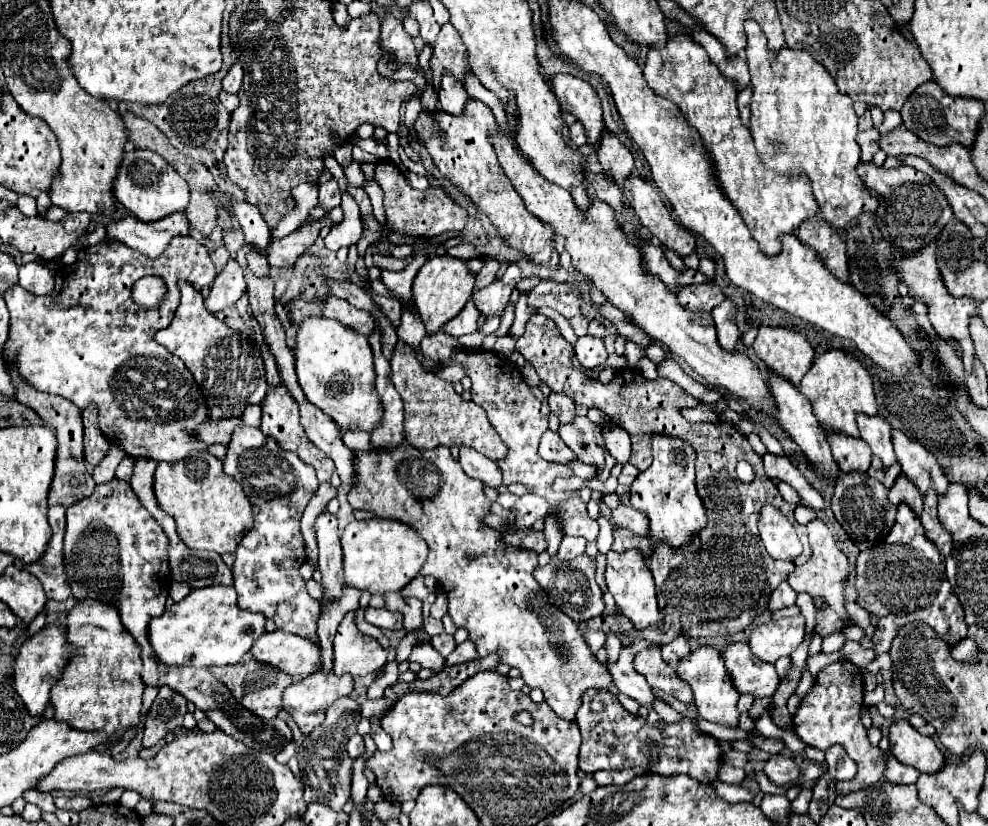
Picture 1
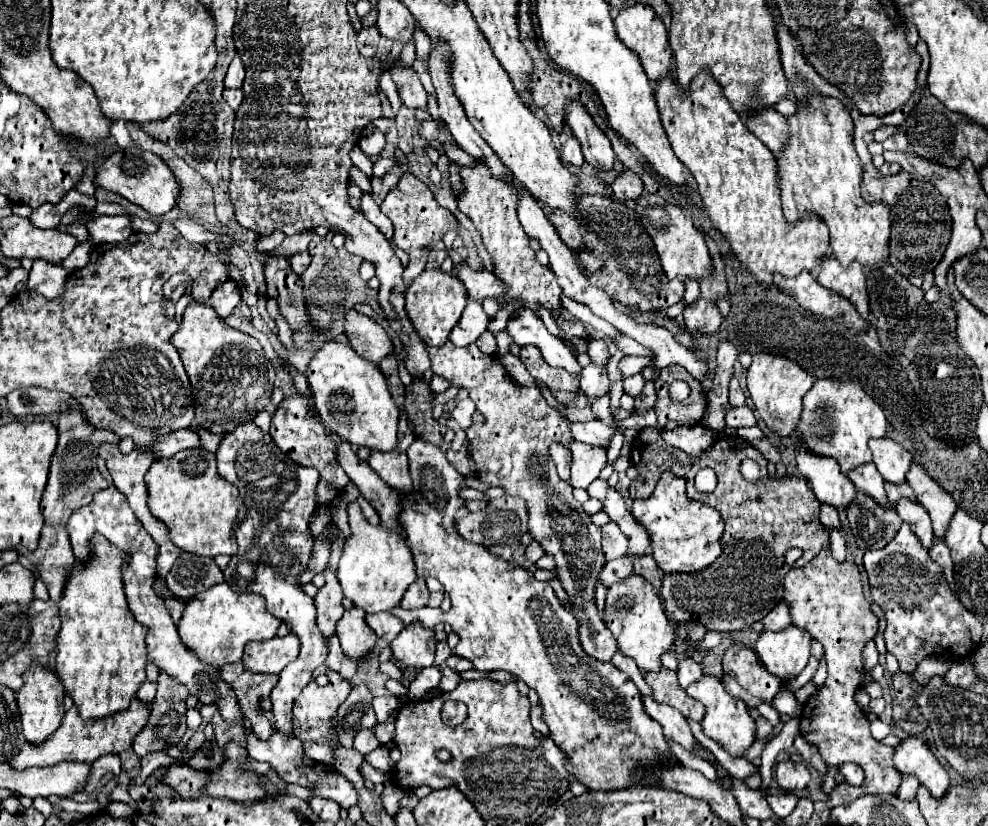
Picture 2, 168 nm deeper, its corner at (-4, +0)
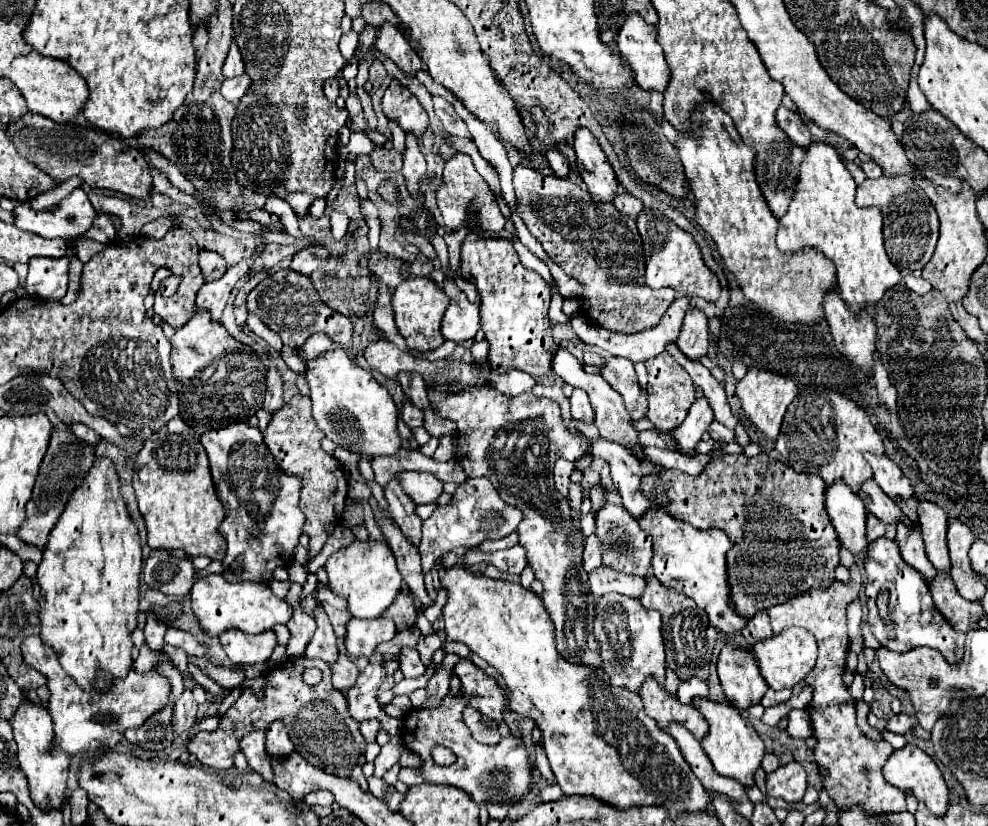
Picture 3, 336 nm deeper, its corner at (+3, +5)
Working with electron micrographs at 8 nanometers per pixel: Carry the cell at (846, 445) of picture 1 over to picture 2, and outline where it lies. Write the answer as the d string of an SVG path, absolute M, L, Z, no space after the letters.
M866 463L866 465L860 465L858 469L854 469L852 473L848 473L850 481L858 487L860 493L872 497L876 503L880 503L880 507L886 507L886 509L894 509L894 503L886 497L884 493L884 481L880 477L880 473L876 471L876 465L874 463Z

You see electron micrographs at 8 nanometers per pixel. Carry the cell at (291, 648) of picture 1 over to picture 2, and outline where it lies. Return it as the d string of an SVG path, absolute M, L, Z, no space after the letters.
M296 635L272 637L260 643L248 643L244 647L242 663L252 673L280 673L290 661L298 657L300 639Z

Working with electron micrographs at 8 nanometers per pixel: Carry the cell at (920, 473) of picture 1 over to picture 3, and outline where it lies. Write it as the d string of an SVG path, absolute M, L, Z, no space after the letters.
M917 498L917 502L919 502L919 526L923 532L927 558L937 570L949 572L949 554L945 540L947 512L935 502L929 502L925 498Z

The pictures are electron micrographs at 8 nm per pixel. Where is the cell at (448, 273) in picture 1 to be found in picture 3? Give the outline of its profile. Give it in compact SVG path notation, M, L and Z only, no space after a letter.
M423 276L423 278L407 278L407 280L403 280L393 290L391 304L393 304L397 328L403 334L403 338L407 340L409 348L425 352L425 350L435 350L437 346L443 344L441 320L445 316L445 308L449 306L449 296L445 294L445 290L433 278Z

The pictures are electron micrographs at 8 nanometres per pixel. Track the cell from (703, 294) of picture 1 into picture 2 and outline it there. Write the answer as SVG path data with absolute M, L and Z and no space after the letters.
M698 299L696 303L688 305L684 309L682 317L684 317L684 327L694 337L710 337L718 331L720 323L722 323L718 307L706 299Z

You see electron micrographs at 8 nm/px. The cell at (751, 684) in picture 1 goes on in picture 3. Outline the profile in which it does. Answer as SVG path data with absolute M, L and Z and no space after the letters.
M723 646L717 662L717 674L727 702L739 710L759 704L769 688L759 672L753 652L737 646Z

